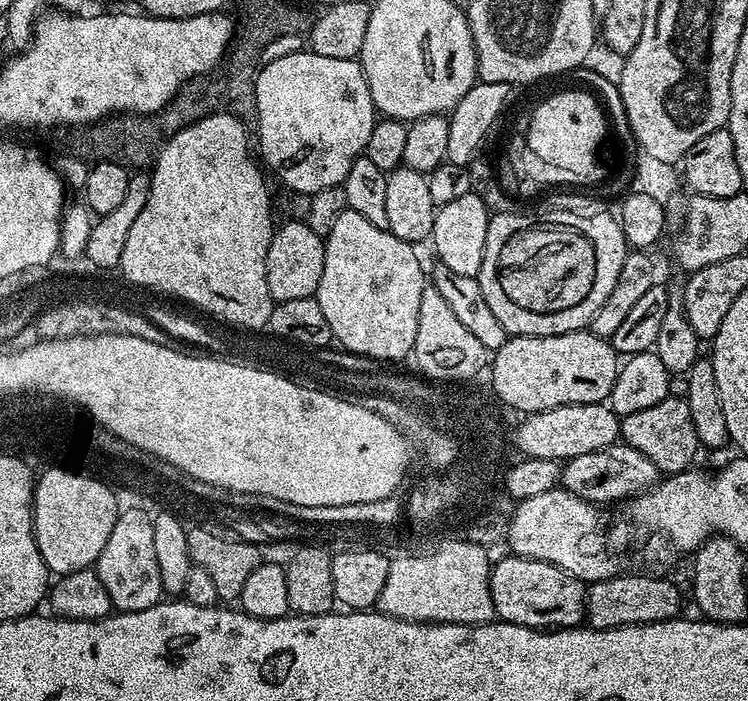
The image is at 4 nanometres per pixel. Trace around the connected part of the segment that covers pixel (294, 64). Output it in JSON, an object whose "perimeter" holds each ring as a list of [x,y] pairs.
{"perimeter":[[[301,50],[264,64],[256,73],[254,124],[255,127],[260,127],[260,152],[265,160],[263,163],[268,163],[273,174],[296,192],[311,194],[318,190],[341,187],[346,174],[350,174],[350,166],[354,166],[356,157],[367,149],[377,119],[378,113],[370,98],[368,83],[356,60],[324,60],[322,54]]]}

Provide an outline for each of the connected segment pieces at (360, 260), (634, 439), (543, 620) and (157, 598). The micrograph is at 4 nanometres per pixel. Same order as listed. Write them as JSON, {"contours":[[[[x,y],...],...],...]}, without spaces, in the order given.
{"contours":[[[[350,211],[338,214],[338,222],[334,222],[334,230],[330,230],[330,234],[324,240],[322,282],[318,286],[314,298],[318,302],[318,306],[322,306],[322,314],[326,314],[326,322],[330,322],[330,330],[335,343],[341,349],[361,358],[373,356],[376,360],[400,360],[403,356],[405,358],[411,357],[414,338],[418,334],[418,302],[422,302],[422,290],[426,286],[426,272],[420,269],[420,260],[416,257],[416,251],[417,249],[413,245],[407,244],[402,238],[398,238],[394,233],[388,231],[387,228],[379,228],[366,222],[366,218],[362,218],[362,214]]],[[[667,396],[658,406],[638,410],[620,421],[620,440],[634,446],[654,462],[657,473],[675,474],[687,472],[693,467],[692,459],[701,451],[698,434],[694,434],[694,422],[690,418],[690,406],[687,399]]],[[[504,554],[500,561],[492,564],[490,598],[497,617],[505,624],[521,624],[541,630],[579,628],[585,623],[585,591],[585,581],[550,562]]],[[[125,507],[117,515],[114,530],[110,530],[110,538],[106,538],[106,546],[102,546],[102,554],[94,565],[116,612],[146,610],[161,603],[165,595],[158,558],[154,555],[154,516],[138,507]]]]}

